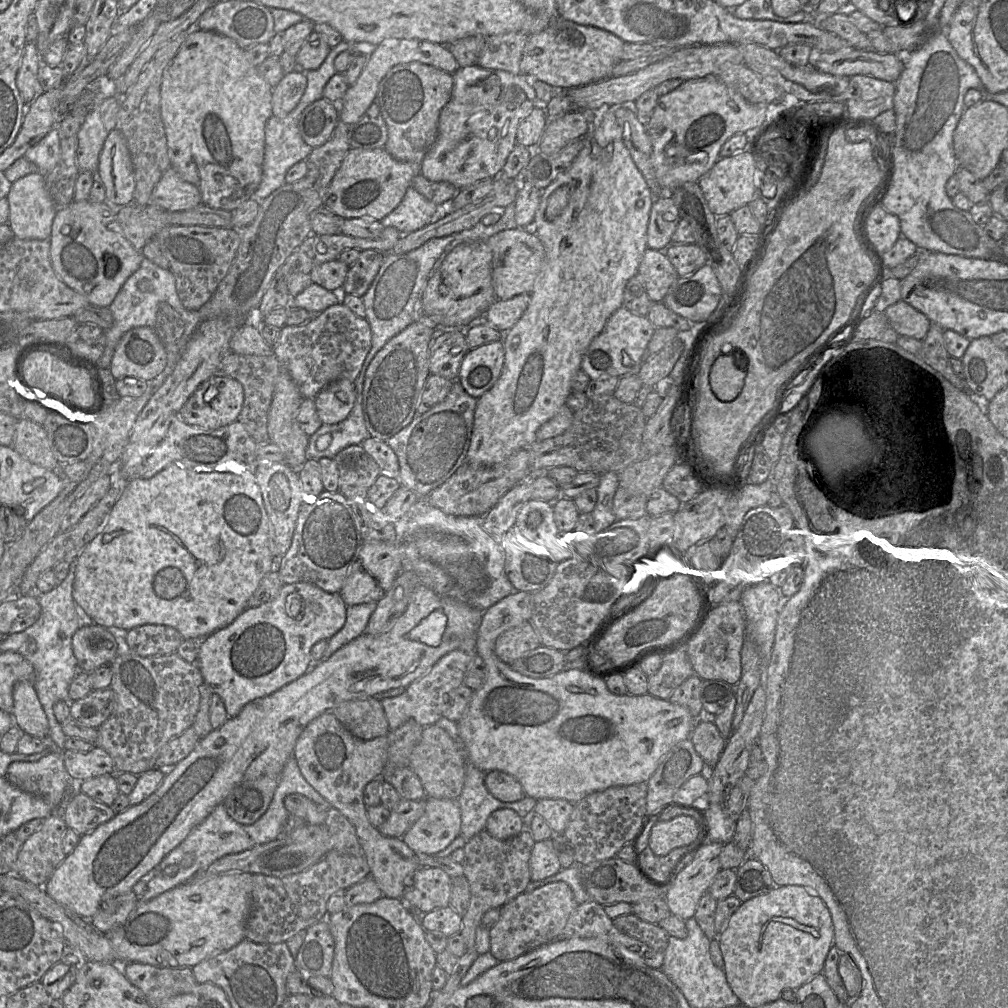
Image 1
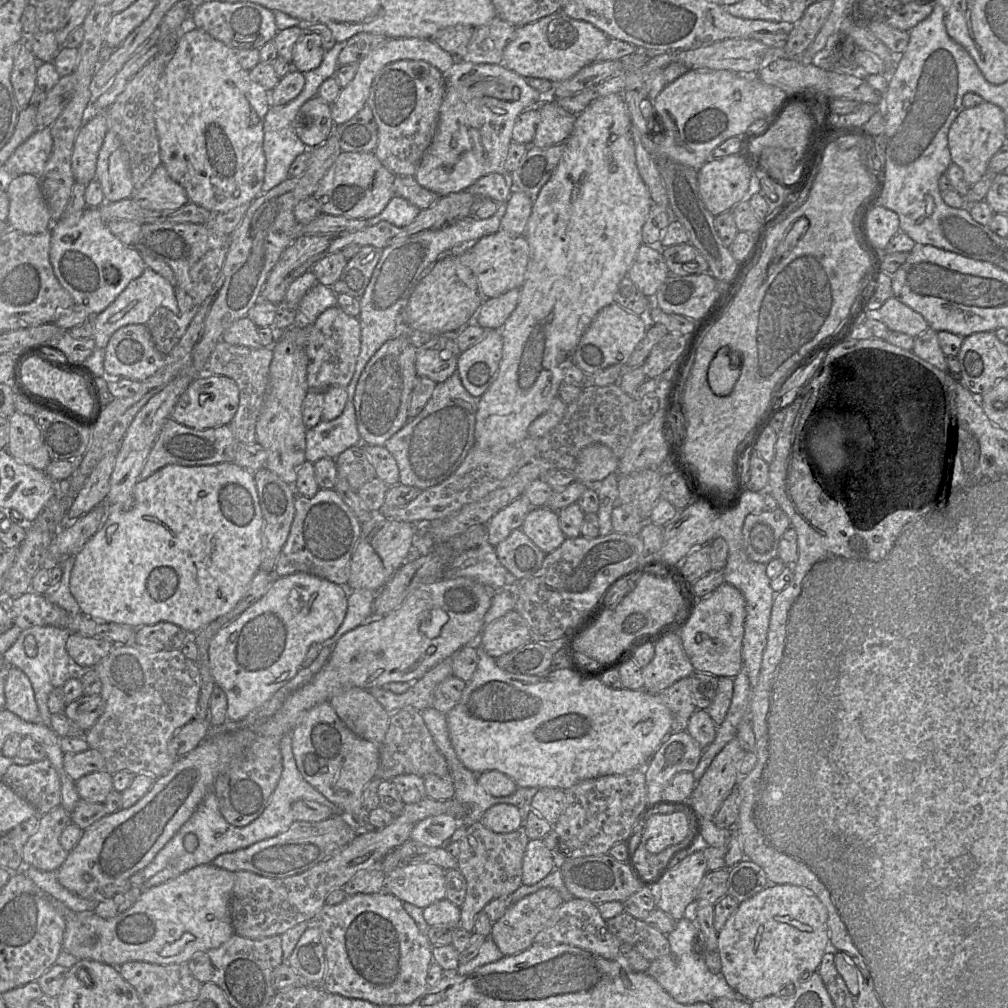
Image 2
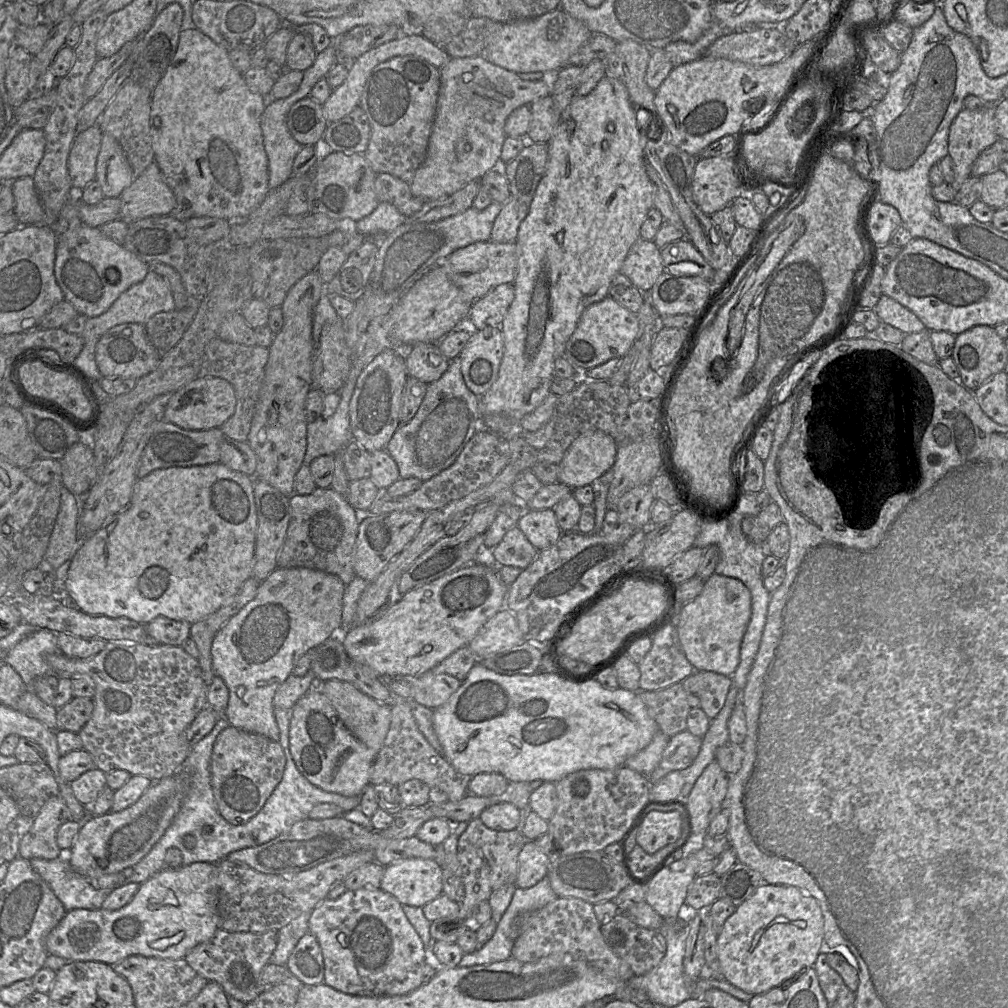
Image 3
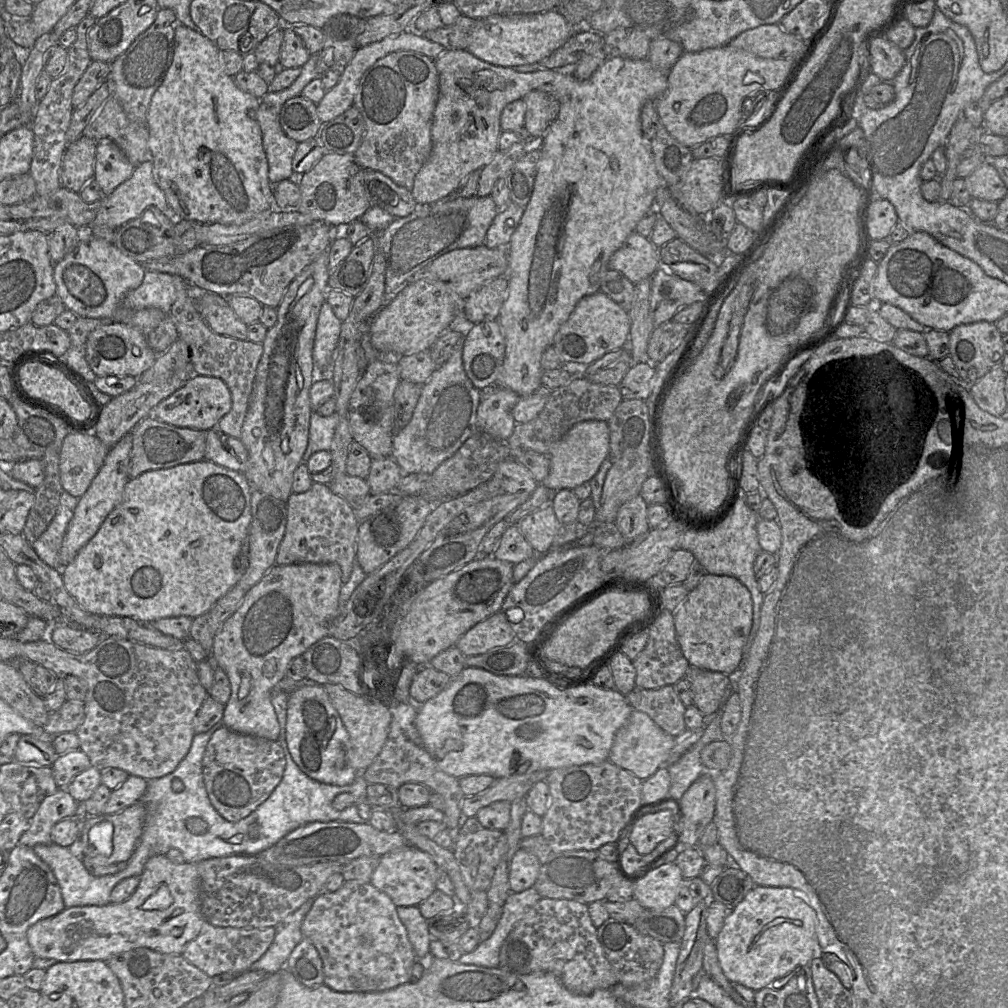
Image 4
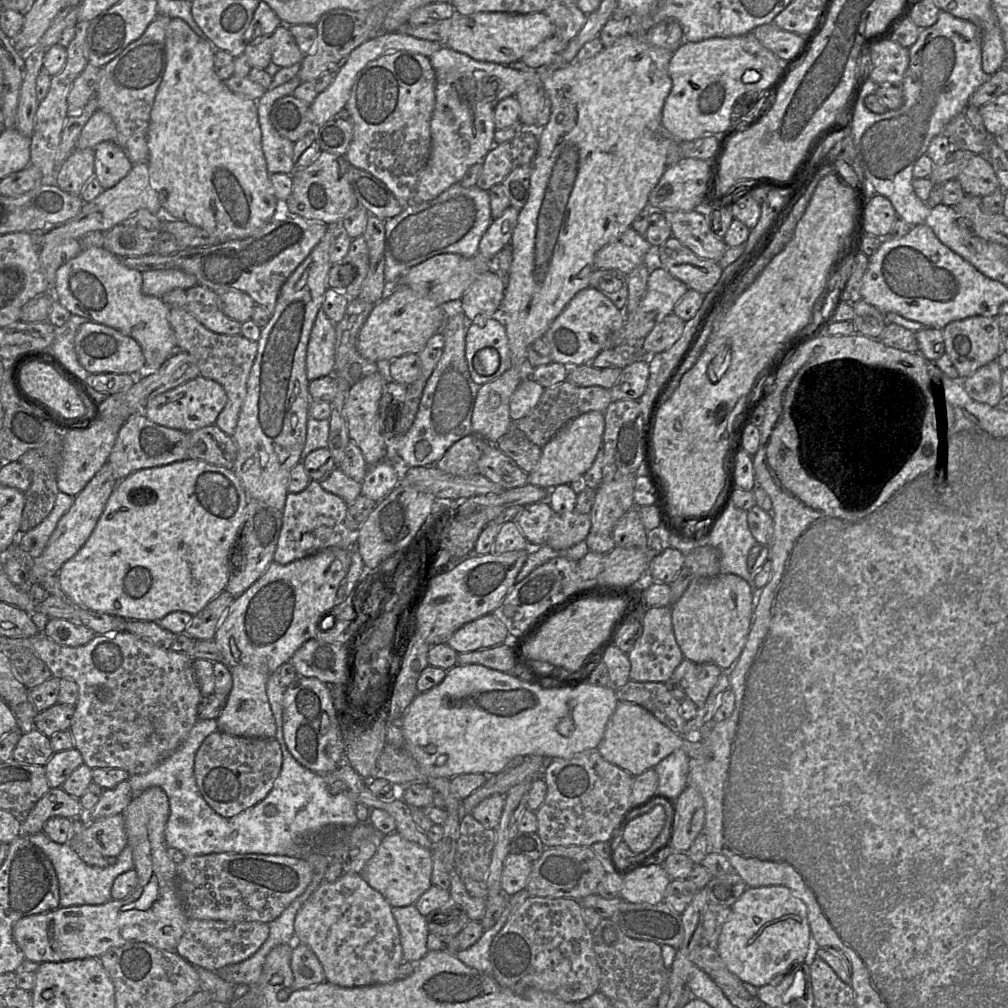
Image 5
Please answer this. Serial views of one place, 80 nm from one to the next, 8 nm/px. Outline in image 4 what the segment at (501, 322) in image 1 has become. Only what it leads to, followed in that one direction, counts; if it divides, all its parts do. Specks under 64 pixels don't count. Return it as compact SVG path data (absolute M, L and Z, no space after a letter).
M501 276L472 292L464 301L464 314L467 320L473 324L498 320L508 291L508 278Z

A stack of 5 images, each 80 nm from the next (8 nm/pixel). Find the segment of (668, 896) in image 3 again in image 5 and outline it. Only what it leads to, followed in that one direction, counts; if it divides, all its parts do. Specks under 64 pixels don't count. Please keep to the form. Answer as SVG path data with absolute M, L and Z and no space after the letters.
M641 865L619 875L623 878L620 897L627 902L658 904L663 902L671 878L662 865Z

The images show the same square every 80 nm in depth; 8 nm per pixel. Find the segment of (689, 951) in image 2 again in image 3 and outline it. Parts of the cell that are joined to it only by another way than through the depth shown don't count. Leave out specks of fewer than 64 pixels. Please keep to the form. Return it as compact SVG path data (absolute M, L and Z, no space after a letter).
M686 923L686 926L677 931L675 934L667 934L665 937L667 949L662 960L648 973L642 976L634 976L627 980L627 983L631 987L644 992L653 1002L667 1007L675 1006L690 998L701 999L703 994L712 988L720 989L739 1000L749 1002L754 995L732 985L726 979L719 980L715 978L698 978L693 984L686 983L683 970L683 959L685 955L688 932L689 927L688 923Z

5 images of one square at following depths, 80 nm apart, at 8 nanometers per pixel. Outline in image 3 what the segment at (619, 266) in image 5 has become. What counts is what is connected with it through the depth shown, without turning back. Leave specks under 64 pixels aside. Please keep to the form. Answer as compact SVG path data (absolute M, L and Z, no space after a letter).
M642 238L632 245L620 269L644 294L648 294L663 272L661 249L653 240Z

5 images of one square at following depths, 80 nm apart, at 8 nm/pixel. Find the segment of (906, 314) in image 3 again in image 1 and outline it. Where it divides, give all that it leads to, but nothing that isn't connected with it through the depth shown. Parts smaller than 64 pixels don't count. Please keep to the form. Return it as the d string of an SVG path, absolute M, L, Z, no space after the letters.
M903 300L889 306L884 314L888 319L889 326L900 336L922 341L931 326L931 321L923 313Z

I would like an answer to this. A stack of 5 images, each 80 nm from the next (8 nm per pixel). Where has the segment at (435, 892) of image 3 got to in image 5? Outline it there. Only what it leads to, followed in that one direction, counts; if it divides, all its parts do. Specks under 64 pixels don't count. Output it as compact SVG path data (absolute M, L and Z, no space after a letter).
M398 832L382 839L374 856L360 876L380 892L392 907L404 907L415 902L432 886L433 860L431 850L403 838Z

